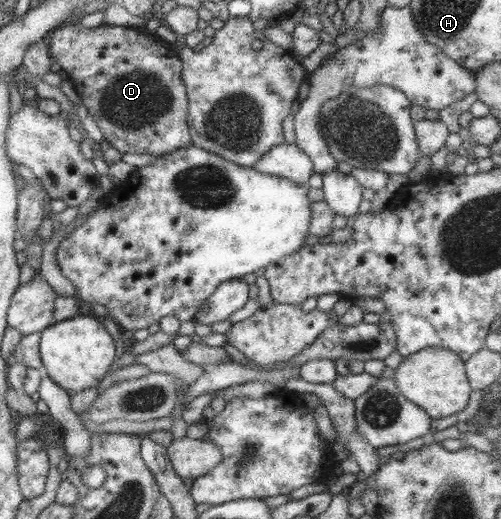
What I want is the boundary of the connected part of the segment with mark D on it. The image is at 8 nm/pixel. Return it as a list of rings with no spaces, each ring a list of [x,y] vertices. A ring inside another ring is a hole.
[[[77,21],[60,24],[52,30],[49,42],[49,54],[60,65],[82,104],[92,115],[104,140],[119,153],[148,153],[166,156],[168,152],[190,146],[191,138],[186,123],[187,96],[182,83],[181,60],[175,48],[155,34],[139,30],[138,27],[98,25],[85,28]]]

